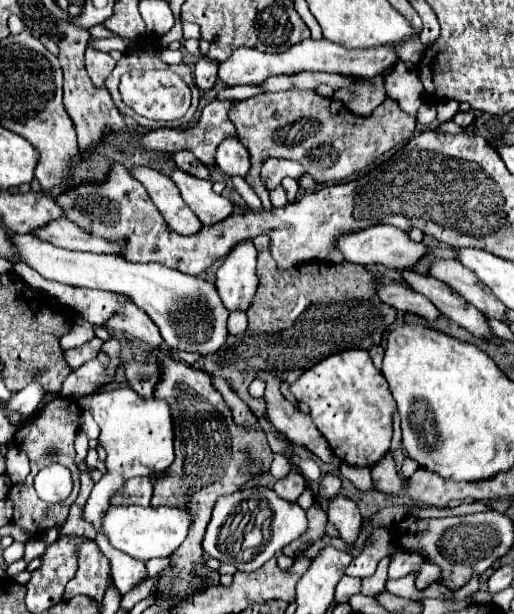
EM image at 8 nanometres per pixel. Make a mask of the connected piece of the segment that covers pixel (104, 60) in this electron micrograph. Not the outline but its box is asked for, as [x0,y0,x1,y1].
[84,49,116,87]

